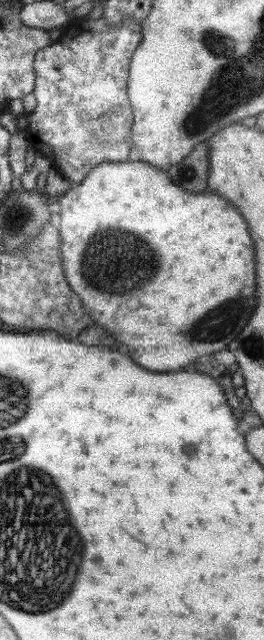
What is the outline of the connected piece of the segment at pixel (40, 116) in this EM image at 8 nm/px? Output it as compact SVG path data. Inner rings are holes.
M100 17L96 20L91 20L90 23L84 23L82 25L78 23L78 31L74 31L74 36L64 32L62 39L54 42L50 47L44 48L35 58L35 90L33 91L37 104L34 111L27 114L28 125L26 126L27 138L30 144L37 150L38 154L43 154L51 158L51 163L56 169L70 181L72 187L79 186L84 181L84 178L91 173L95 167L98 167L104 162L128 162L130 157L130 151L134 149L134 143L132 143L132 126L134 117L132 117L132 107L130 107L130 101L128 101L128 78L129 67L133 54L138 49L138 45L142 41L141 24L138 21L132 21L132 19L126 19L114 27L108 27L108 23L104 21L104 17Z

